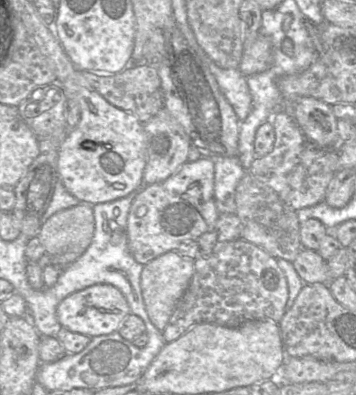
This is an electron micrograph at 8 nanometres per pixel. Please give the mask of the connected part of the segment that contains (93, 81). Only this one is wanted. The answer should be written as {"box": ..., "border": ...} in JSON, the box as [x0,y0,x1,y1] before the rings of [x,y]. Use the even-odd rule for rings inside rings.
{"box":[77,62,164,122],"border":[[[144,62],[132,63],[111,76],[98,76],[90,71],[77,69],[77,83],[95,90],[109,103],[133,114],[140,122],[149,121],[164,107],[158,71]]]}

